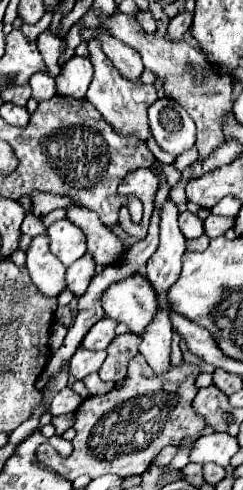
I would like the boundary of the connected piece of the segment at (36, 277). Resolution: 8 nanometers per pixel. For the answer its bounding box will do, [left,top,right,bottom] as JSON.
[26,235,66,297]

